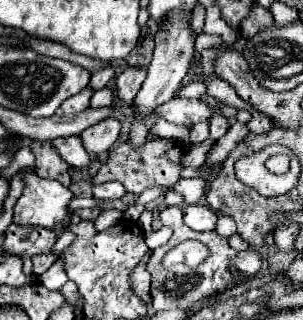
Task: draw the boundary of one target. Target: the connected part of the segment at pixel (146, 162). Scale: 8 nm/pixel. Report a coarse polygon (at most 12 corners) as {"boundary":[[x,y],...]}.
{"boundary":[[155,138],[115,142],[93,184],[117,180],[129,194],[173,188],[185,146]]}

